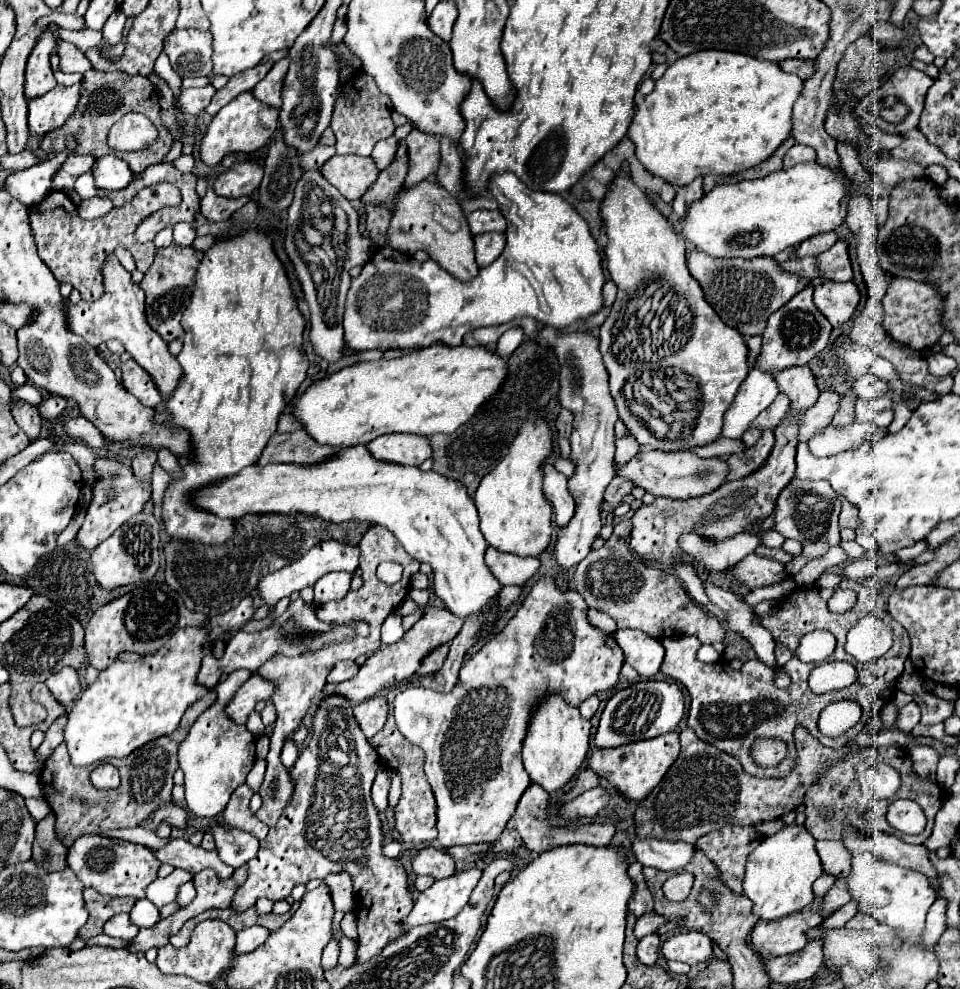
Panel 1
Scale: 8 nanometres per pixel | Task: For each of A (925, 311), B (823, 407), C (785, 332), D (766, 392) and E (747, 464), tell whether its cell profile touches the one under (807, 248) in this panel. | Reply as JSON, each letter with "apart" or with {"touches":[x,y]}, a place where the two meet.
{"A":"apart","B":"apart","C":"apart","D":"apart","E":"apart"}

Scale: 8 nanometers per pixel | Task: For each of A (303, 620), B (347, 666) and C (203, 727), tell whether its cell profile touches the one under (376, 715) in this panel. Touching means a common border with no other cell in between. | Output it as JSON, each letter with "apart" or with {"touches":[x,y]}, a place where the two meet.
{"A":"apart","B":"apart","C":"apart"}

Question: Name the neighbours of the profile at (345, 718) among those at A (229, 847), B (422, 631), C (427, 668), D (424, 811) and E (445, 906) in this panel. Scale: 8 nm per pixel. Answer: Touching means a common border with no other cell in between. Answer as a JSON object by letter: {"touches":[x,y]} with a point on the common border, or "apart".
{"A":{"touches":[255,854]},"B":{"touches":[332,696]},"C":"apart","D":{"touches":[374,751]},"E":{"touches":[404,916]}}

